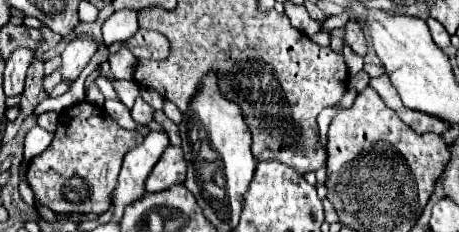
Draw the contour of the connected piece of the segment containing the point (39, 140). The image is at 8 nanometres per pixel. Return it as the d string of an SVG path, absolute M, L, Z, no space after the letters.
M38 125L29 130L24 141L24 160L29 162L41 154L53 140L54 135Z

